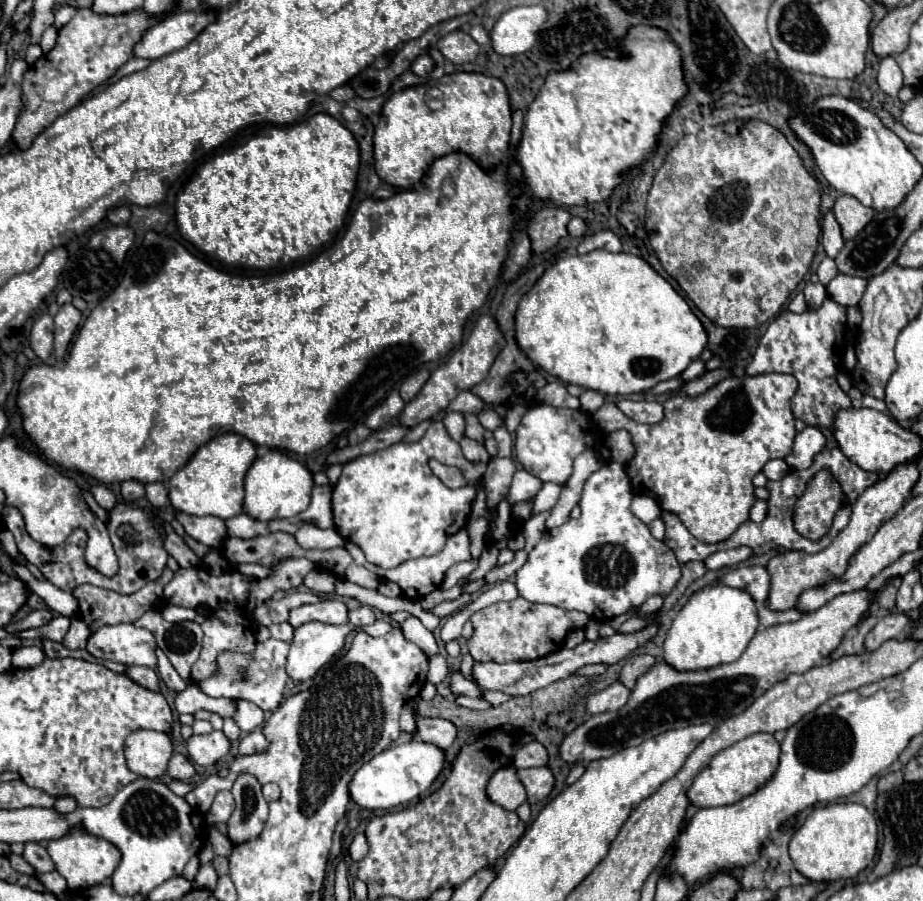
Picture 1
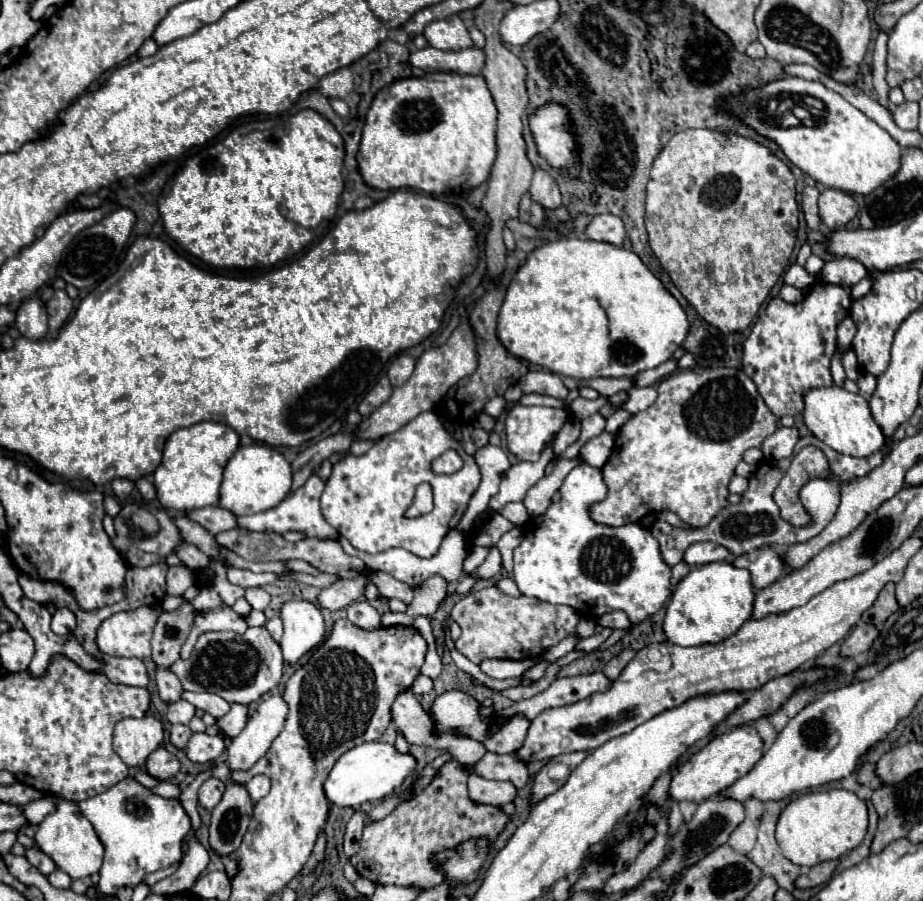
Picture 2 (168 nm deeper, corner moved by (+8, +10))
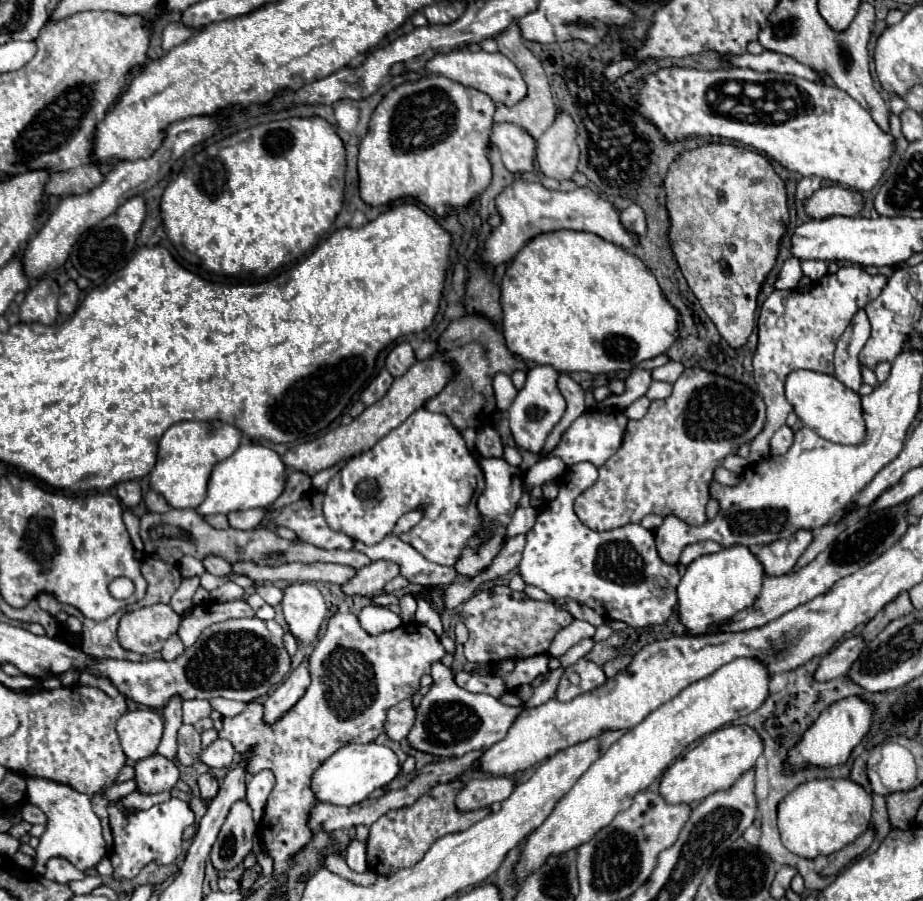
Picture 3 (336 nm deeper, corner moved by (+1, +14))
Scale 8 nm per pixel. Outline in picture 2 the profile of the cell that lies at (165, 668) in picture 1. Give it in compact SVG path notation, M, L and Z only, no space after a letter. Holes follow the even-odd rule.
M157 666L155 670L155 682L157 682L157 688L159 688L159 696L163 702L177 702L181 692L183 692L183 686L179 682L179 678L163 668L163 666Z

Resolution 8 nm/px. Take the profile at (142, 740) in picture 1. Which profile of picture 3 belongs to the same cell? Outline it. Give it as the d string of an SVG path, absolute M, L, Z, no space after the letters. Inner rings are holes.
M130 710L116 722L124 754L138 762L152 756L160 744L164 722L154 710Z

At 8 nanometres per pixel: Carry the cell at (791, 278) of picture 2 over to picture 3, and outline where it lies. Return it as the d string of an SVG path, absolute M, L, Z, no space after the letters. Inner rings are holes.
M788 258L784 260L778 276L776 276L776 282L774 282L774 290L792 290L798 286L802 278L802 268L800 268L800 260L794 260L794 258Z

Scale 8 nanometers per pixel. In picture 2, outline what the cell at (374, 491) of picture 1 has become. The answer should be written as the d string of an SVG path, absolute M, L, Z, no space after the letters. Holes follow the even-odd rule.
M423 412L401 430L383 436L367 454L347 454L333 465L328 459L324 460L317 474L324 481L329 478L321 496L325 520L357 550L377 554L399 546L421 558L431 558L437 552L443 536L459 524L471 494L479 486L479 466L475 464L475 458L453 440L435 412ZM447 448L459 452L463 468L451 476L433 474L431 462ZM421 482L431 484L435 508L429 514L407 518L405 512L413 504L415 488Z

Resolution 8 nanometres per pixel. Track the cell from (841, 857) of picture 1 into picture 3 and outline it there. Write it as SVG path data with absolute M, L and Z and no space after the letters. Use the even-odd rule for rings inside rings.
M848 778L808 780L786 794L778 804L778 830L782 844L802 858L828 856L854 842L870 826L872 796Z

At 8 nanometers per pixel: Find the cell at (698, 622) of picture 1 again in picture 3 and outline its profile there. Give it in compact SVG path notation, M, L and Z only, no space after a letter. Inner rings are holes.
M748 546L722 548L688 564L678 584L678 614L690 634L706 634L710 628L730 620L740 610L754 604L764 580L764 568Z

